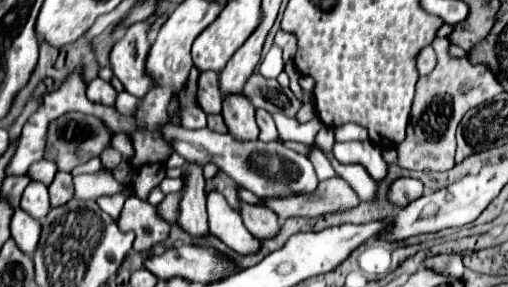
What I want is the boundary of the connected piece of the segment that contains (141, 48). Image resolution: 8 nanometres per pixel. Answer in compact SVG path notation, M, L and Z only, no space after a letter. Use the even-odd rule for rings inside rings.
M146 21L130 25L128 33L120 41L116 41L110 53L114 75L124 83L128 93L140 99L156 85L154 79L146 73L146 57L152 47L146 39L146 31Z

